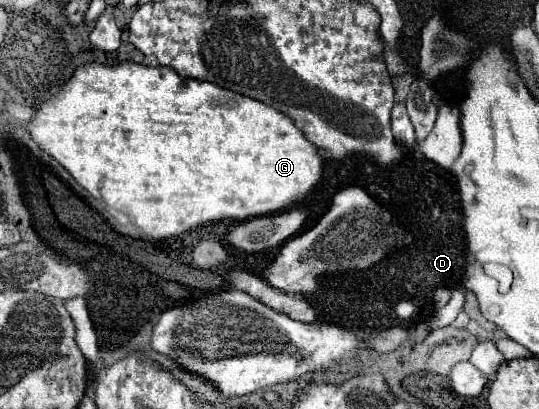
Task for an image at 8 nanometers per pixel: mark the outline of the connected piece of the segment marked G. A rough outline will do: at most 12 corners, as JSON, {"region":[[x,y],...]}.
{"region":[[77,67],[31,139],[153,241],[299,205],[323,157],[169,67]]}

